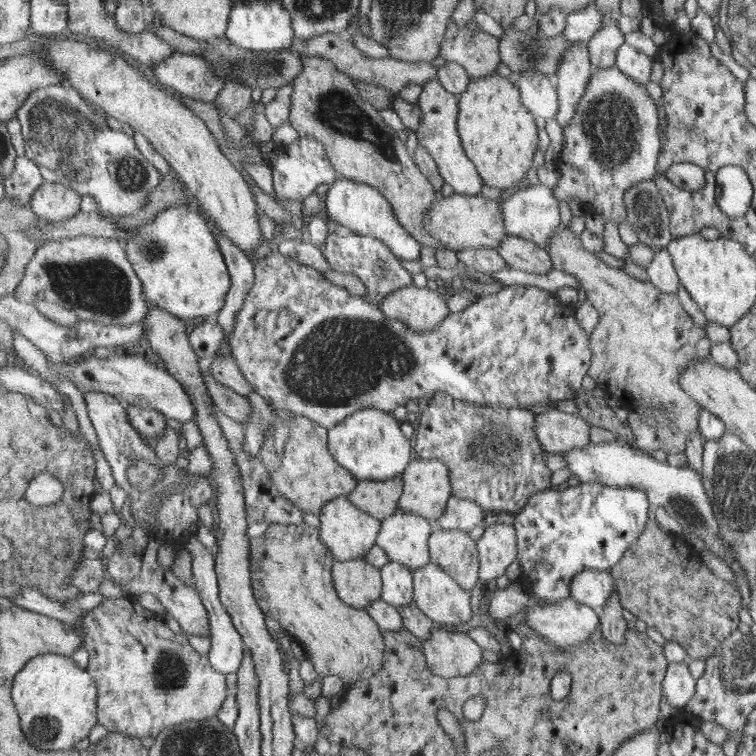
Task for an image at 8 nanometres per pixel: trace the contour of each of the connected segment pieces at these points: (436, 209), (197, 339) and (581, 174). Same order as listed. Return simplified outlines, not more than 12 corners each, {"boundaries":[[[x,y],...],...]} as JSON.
{"boundaries":[[[441,197],[425,222],[444,248],[497,249],[501,200]],[[214,318],[197,321],[189,340],[197,356],[216,356],[225,330]],[[594,72],[556,161],[557,200],[627,222],[658,176],[664,121],[644,83]]]}

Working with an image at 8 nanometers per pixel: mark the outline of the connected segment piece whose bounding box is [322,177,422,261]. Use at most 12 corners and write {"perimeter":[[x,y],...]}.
{"perimeter":[[339,177],[322,213],[399,259],[419,261],[422,245],[377,187]]}

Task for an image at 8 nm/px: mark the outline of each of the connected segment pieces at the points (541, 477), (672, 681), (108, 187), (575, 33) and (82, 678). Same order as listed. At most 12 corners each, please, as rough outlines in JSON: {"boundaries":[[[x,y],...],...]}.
{"boundaries":[[[439,391],[416,454],[483,510],[551,487],[537,414]],[[687,660],[669,663],[662,694],[678,713],[695,693]],[[75,87],[17,113],[49,182],[139,214],[162,173]],[[597,6],[566,17],[569,42],[590,41],[603,29]],[[45,654],[13,678],[25,737],[70,750],[98,723],[96,678]]]}

